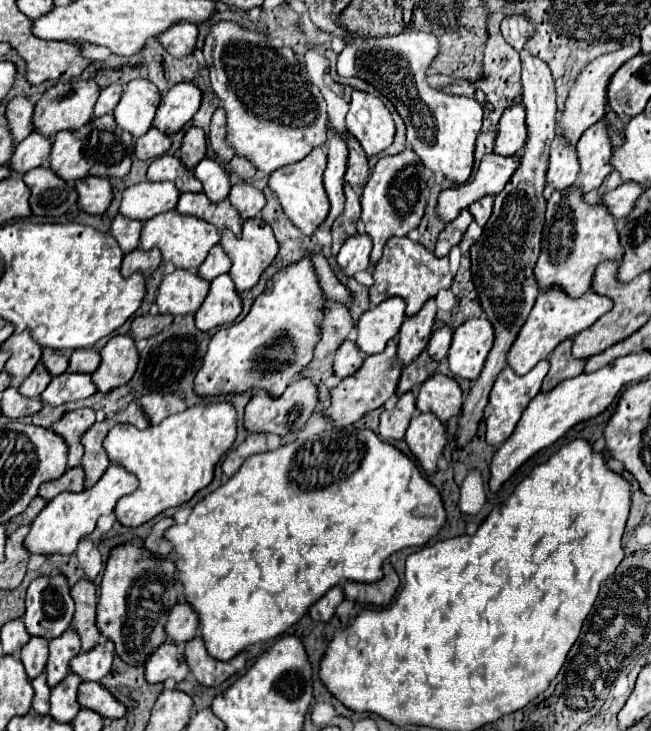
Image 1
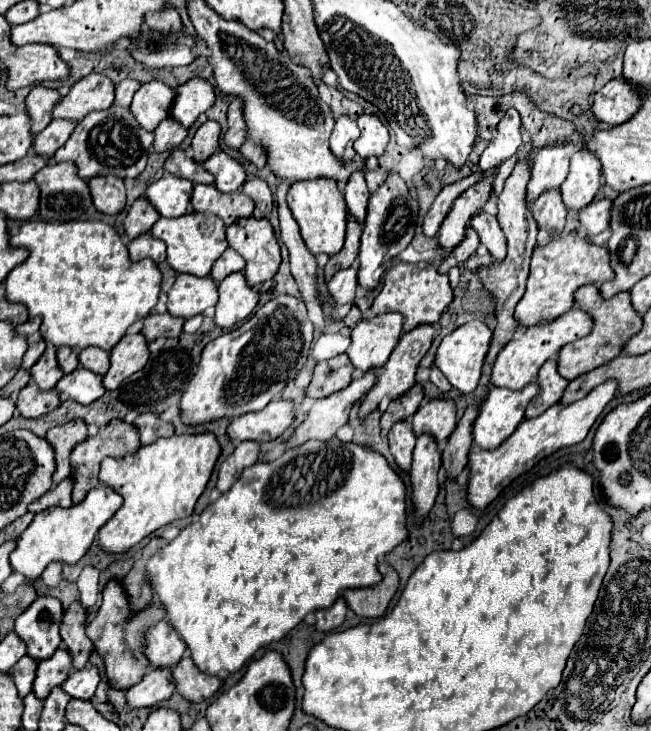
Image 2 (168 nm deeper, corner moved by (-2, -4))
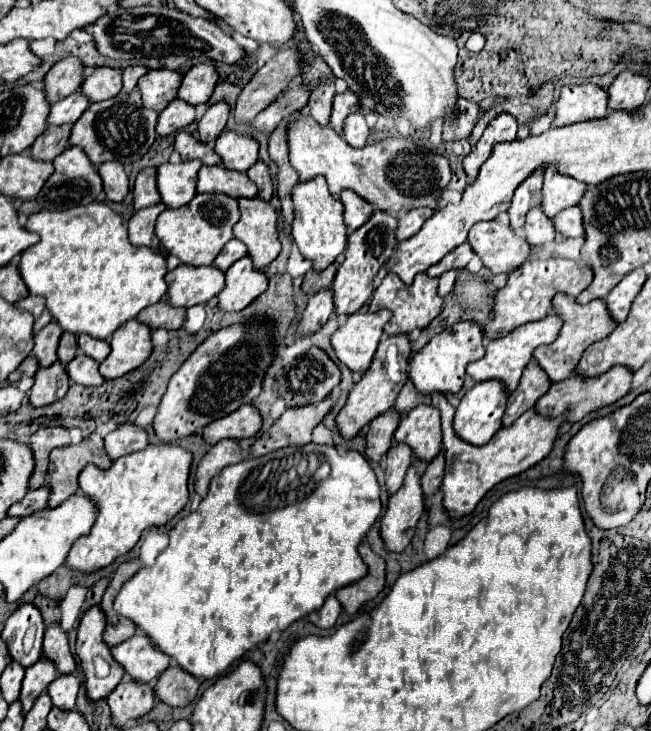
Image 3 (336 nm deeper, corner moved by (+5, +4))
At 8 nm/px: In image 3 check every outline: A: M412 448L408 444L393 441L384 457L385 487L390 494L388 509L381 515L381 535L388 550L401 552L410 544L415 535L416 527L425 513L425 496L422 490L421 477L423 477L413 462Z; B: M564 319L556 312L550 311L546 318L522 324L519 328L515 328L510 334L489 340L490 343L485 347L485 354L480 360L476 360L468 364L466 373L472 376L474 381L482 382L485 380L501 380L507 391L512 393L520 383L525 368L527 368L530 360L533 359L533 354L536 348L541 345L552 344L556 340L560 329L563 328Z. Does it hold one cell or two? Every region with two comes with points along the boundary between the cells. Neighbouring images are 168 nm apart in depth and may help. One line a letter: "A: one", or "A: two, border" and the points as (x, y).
A: two, border (411, 462), (405, 472), (401, 486), (390, 495)
B: one

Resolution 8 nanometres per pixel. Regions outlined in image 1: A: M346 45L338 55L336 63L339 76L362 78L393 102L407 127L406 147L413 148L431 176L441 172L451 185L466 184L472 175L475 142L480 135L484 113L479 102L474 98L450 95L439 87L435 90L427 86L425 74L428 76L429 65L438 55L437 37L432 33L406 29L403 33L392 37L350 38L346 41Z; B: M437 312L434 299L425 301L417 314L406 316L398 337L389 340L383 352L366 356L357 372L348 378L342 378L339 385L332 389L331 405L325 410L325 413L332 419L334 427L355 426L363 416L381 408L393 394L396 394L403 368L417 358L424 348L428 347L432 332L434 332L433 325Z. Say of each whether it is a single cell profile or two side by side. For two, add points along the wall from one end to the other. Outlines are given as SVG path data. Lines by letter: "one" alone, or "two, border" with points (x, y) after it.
A: one
B: two, border (397, 338), (397, 358), (404, 366)

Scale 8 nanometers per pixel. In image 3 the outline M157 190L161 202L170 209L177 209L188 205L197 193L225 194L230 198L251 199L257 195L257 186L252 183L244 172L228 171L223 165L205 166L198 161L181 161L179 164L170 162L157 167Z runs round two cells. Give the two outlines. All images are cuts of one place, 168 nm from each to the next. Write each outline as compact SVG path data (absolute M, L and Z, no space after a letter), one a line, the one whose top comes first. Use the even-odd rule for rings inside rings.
M198 161L170 162L157 167L157 190L161 202L170 209L188 205L197 194L197 172L203 164Z
M221 164L203 165L197 172L197 193L225 194L238 201L256 197L257 186L244 172L228 171Z

